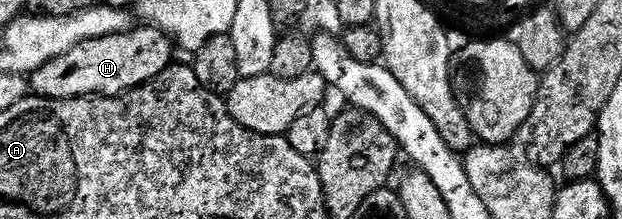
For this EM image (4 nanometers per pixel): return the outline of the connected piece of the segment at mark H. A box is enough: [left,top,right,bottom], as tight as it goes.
[28,27,175,101]

